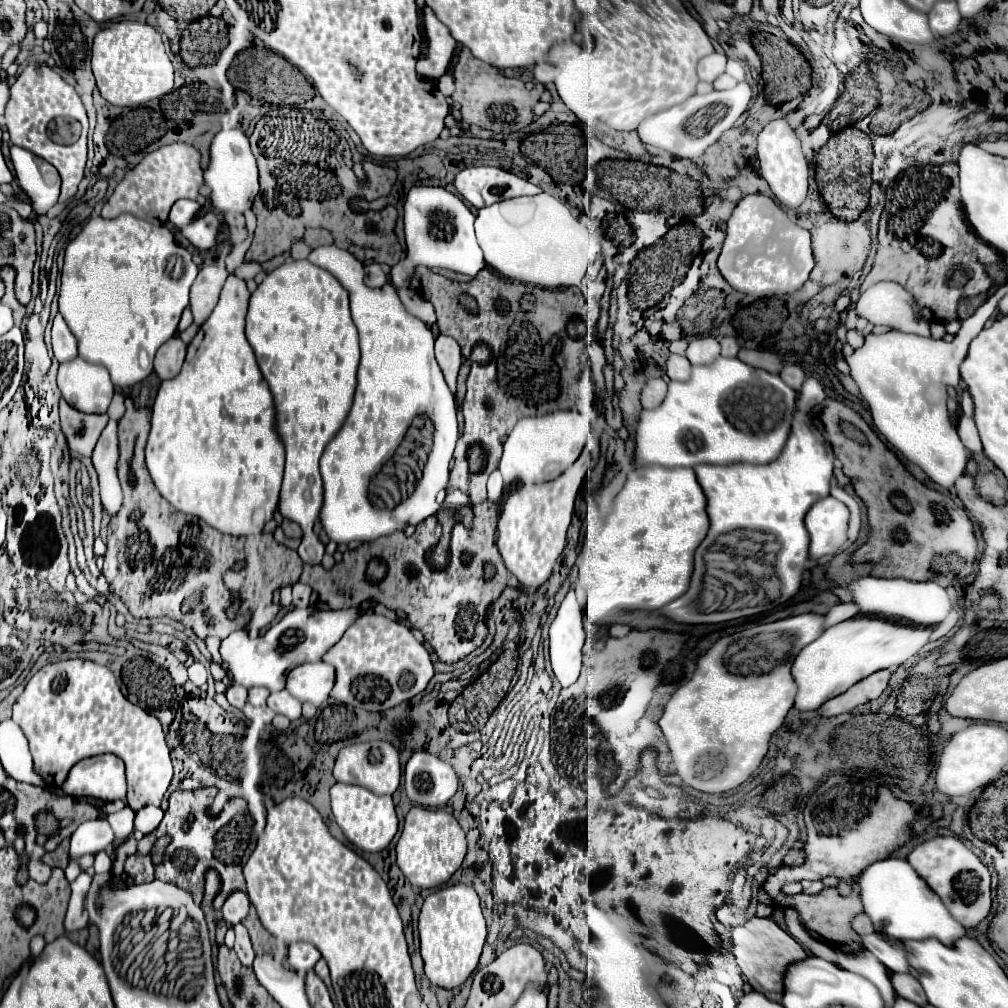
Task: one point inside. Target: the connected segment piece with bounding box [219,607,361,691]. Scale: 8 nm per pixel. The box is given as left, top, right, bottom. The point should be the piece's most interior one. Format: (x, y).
(300, 636)

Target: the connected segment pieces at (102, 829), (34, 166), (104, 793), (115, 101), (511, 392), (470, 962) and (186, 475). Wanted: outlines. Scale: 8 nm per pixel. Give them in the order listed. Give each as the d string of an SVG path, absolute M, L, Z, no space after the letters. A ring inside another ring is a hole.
M105 817L85 821L77 827L77 831L71 835L71 855L73 859L89 853L89 851L99 851L112 845L115 835L109 821Z
M11 145L11 161L17 173L19 187L27 193L33 213L37 217L45 215L59 197L61 177L57 169L45 159L33 155L27 149Z
M97 755L79 761L61 785L71 797L95 797L101 801L125 799L125 767L115 755Z
M117 21L101 29L93 39L91 63L101 97L111 105L139 107L173 91L173 65L165 53L161 35L147 23Z
M489 269L479 271L479 275L471 283L457 283L431 271L425 271L425 275L421 275L421 293L423 299L433 303L435 307L441 335L453 337L459 343L465 359L479 343L485 343L493 355L485 365L471 365L471 373L467 377L467 395L463 399L465 425L463 435L459 437L455 447L455 465L449 477L449 487L469 493L473 505L487 499L485 483L499 465L503 435L507 435L521 417L569 409L567 391L573 383L579 381L583 371L585 343L583 339L571 339L565 331L565 325L569 321L567 307L573 307L569 305L569 293L535 285L519 285L525 289L519 289L519 293L523 291L523 295L519 295L517 313L515 305L509 307L507 315L487 313L491 307L495 309L495 303L501 299L501 291L503 287L507 287L507 283L513 281L503 279ZM469 449L479 449L483 453L483 471L475 475L469 475L467 471Z
M449 885L425 897L419 915L421 957L425 961L427 979L443 989L459 987L477 967L485 943L485 917L479 895L469 885Z
M229 275L217 307L189 343L181 373L163 381L157 391L151 433L145 449L147 469L159 493L177 511L201 517L217 531L229 535L253 535L259 525L265 525L273 517L279 503L285 465L283 443L275 433L273 397L243 333L247 301L249 291L245 281Z

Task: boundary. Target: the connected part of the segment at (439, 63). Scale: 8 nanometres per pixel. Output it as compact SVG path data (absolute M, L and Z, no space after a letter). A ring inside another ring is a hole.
M425 5L423 7L423 25L429 39L427 55L417 61L417 73L425 79L437 81L449 69L457 41L451 37L449 29L435 17L435 13Z

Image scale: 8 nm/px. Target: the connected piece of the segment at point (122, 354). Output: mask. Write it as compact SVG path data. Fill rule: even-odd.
M129 213L117 219L89 219L83 231L67 245L65 265L61 271L59 289L59 313L71 327L71 333L79 343L79 357L107 367L113 385L133 387L153 371L153 357L157 349L175 335L183 309L189 305L189 289L199 269L191 259L191 253L177 247L173 233L167 227L155 227ZM147 351L149 365L141 367L139 353Z

